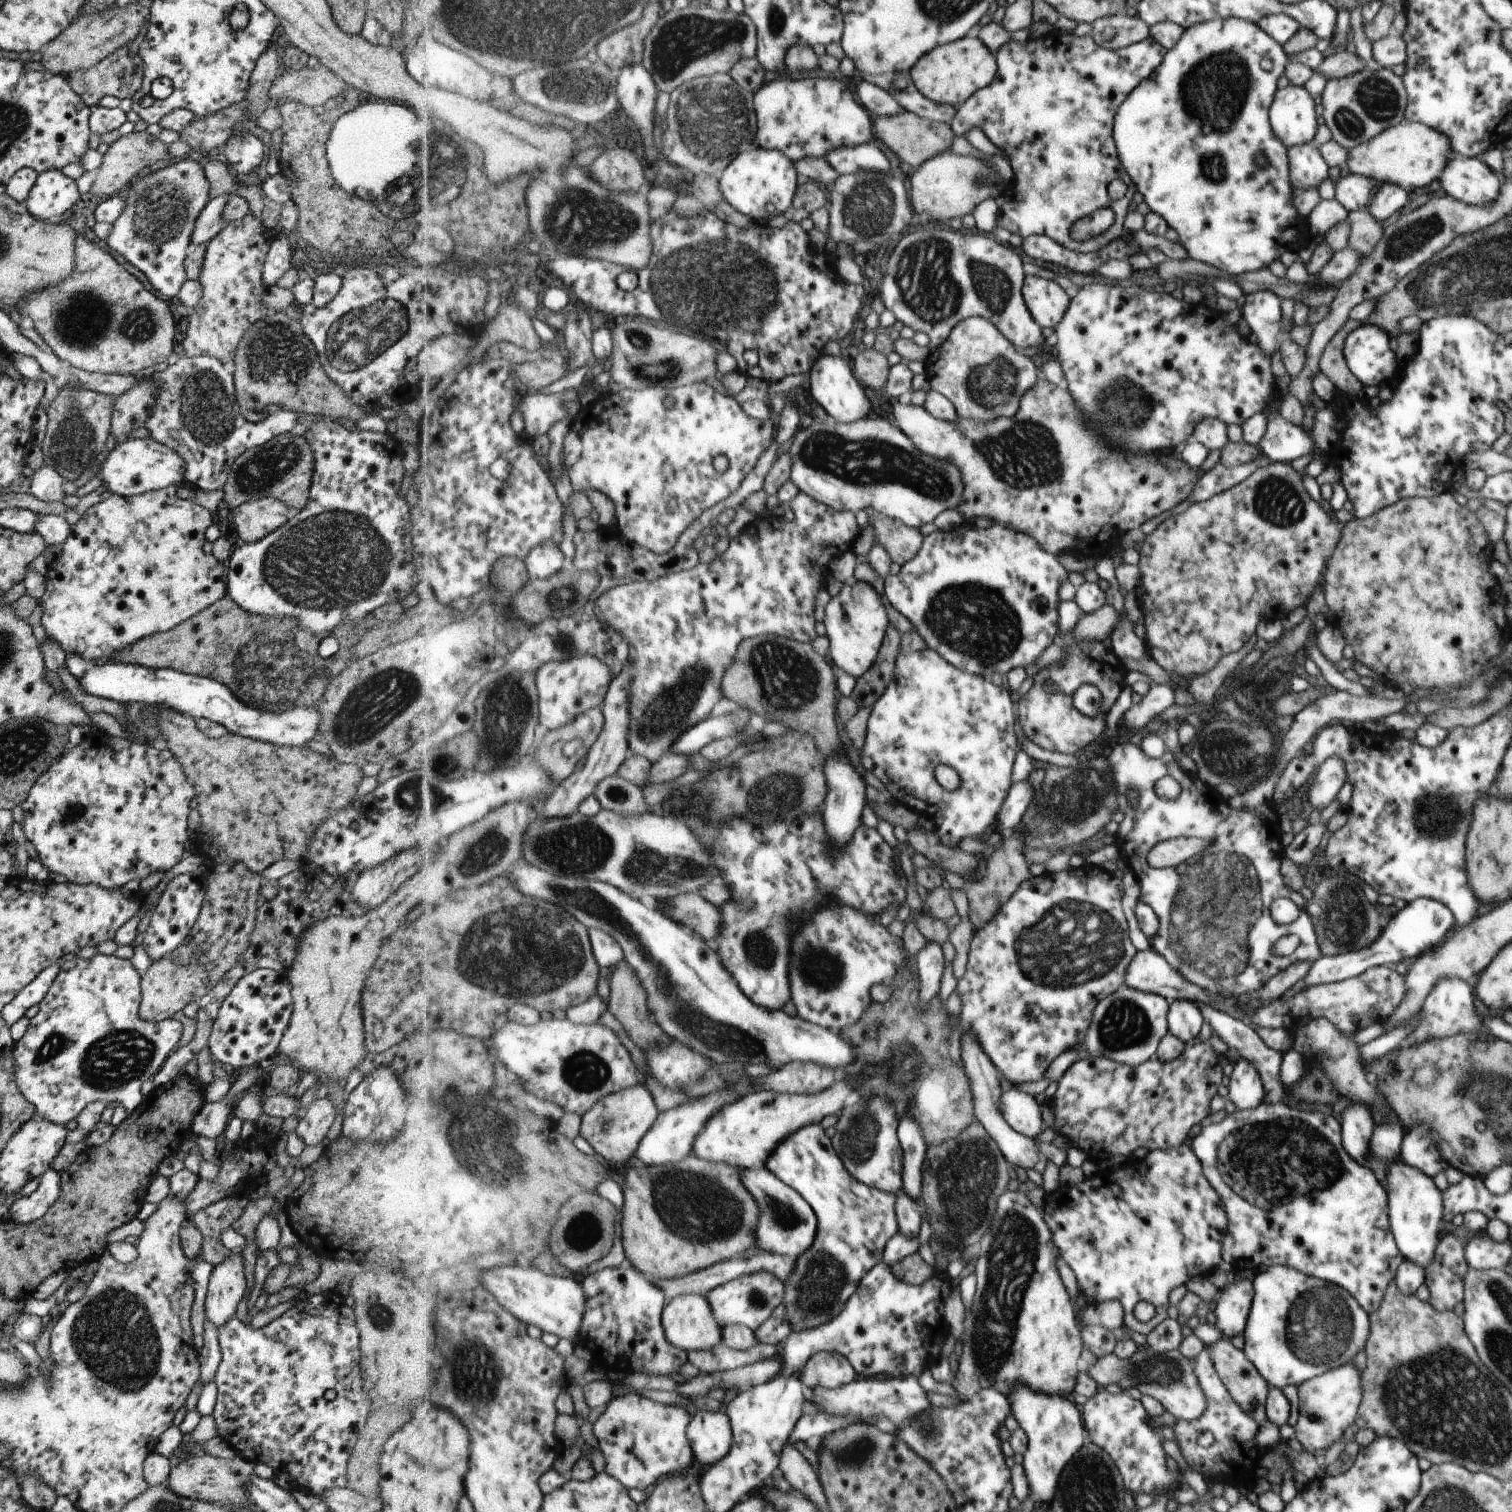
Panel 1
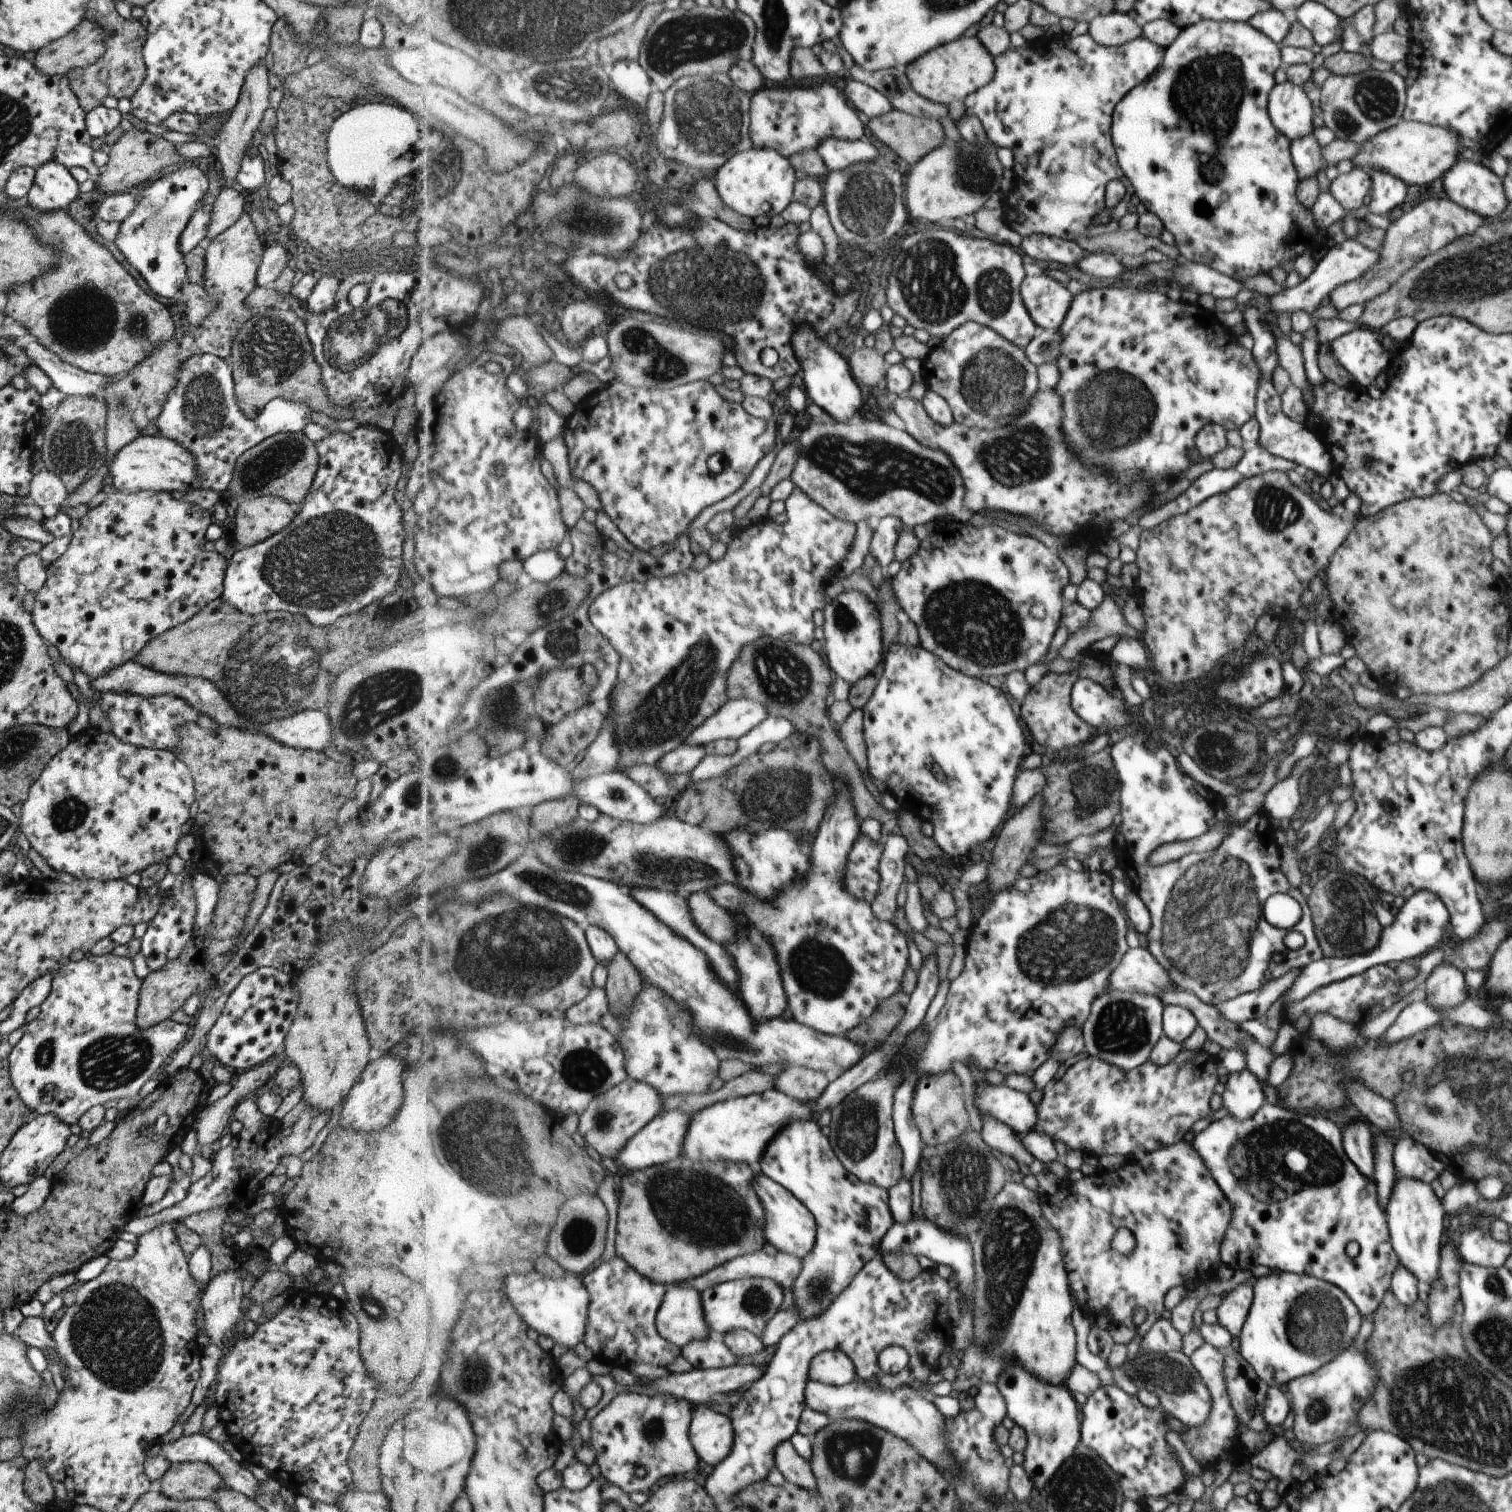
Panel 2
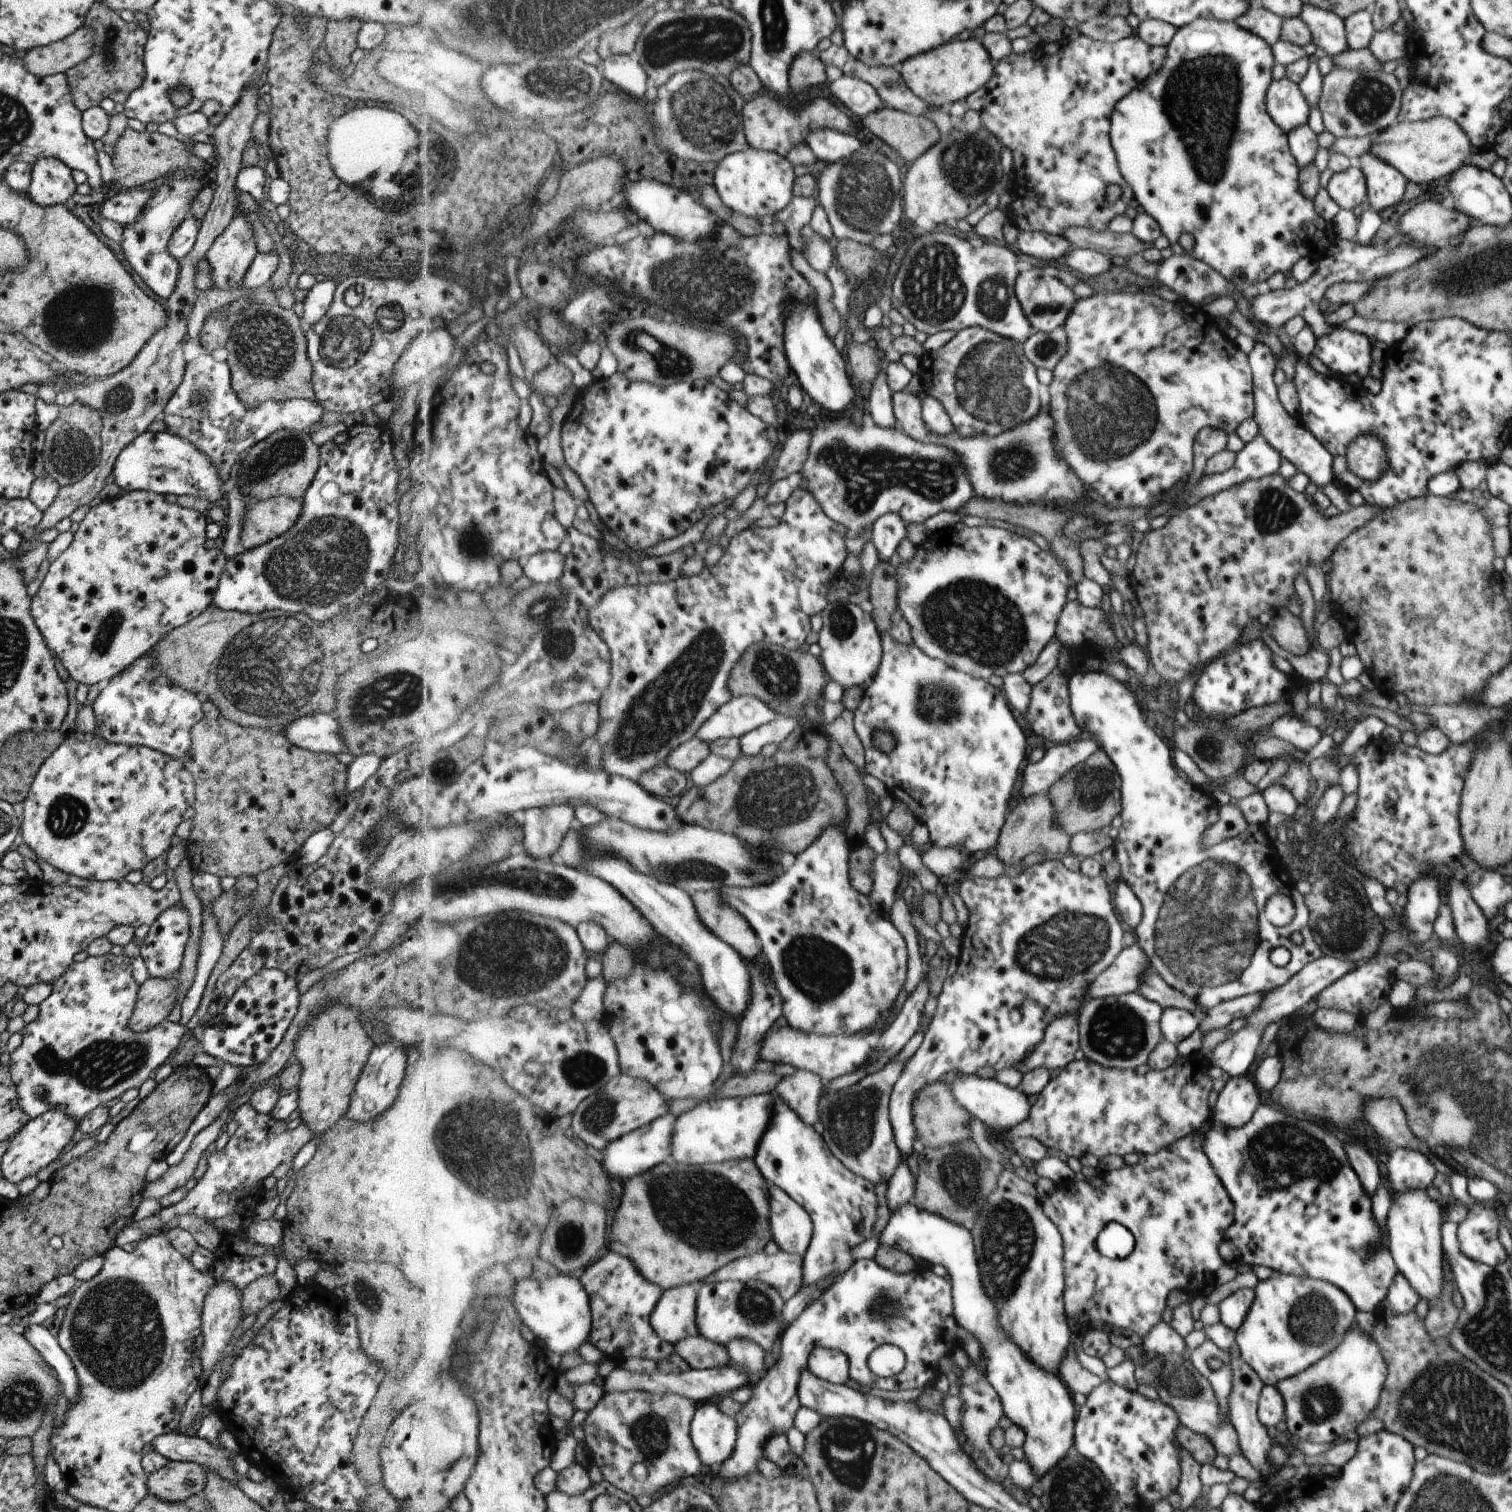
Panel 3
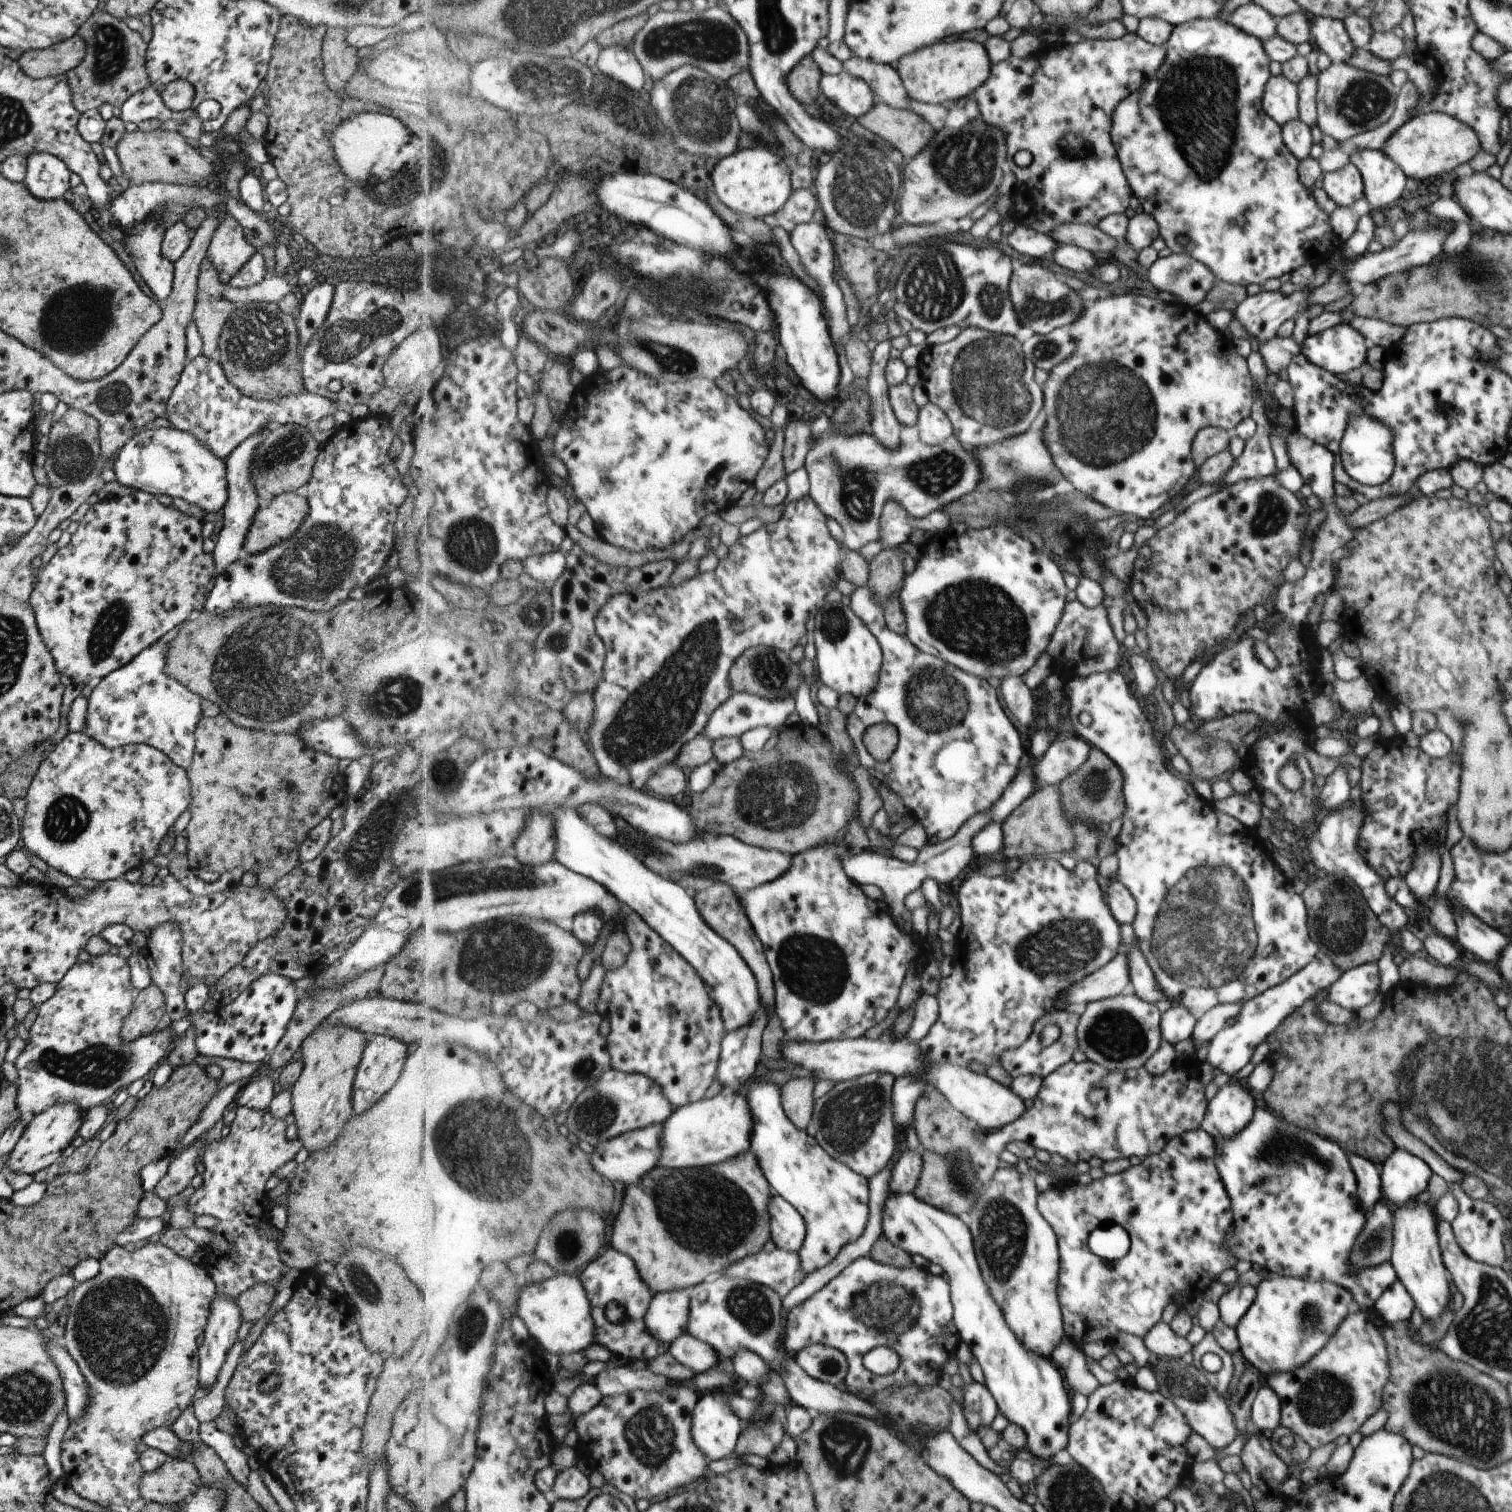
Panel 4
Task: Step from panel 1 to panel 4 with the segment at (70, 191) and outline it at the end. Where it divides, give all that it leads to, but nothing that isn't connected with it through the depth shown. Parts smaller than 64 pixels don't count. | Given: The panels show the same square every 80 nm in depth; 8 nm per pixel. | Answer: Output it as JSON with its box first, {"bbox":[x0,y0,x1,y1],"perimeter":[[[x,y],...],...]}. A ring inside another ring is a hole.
{"bbox":[24,153,71,201],"perimeter":[[[32,153],[26,161],[24,185],[36,198],[53,201],[71,190],[70,170],[65,162],[50,153]]]}

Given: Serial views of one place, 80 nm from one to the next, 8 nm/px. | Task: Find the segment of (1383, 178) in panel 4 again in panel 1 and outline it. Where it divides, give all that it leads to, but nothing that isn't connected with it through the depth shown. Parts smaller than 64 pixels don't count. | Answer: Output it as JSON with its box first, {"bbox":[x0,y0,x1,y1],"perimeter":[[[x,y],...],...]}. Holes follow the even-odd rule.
{"bbox":[1367,183,1408,223],"perimeter":[[[1382,183],[1367,209],[1380,223],[1381,220],[1390,219],[1392,214],[1400,212],[1406,206],[1406,202],[1408,202],[1408,194],[1404,188],[1397,184]]]}

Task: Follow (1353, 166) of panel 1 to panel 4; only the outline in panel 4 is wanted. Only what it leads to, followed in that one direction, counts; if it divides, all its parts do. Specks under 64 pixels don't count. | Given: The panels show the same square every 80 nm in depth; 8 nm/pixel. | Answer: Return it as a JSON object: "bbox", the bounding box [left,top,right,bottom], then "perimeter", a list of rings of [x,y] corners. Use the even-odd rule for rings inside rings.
{"bbox":[1380,113,1481,180],"perimeter":[[[1424,113],[1408,119],[1397,128],[1380,150],[1385,151],[1406,175],[1426,180],[1428,176],[1440,176],[1444,172],[1452,172],[1464,162],[1468,163],[1481,150],[1481,141],[1468,125],[1453,116]]]}

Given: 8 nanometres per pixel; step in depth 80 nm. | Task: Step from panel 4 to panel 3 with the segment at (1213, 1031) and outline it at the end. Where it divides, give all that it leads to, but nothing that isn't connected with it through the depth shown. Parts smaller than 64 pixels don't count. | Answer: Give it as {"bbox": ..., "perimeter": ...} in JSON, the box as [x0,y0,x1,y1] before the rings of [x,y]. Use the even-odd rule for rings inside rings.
{"bbox":[1201,990,1270,1036],"perimeter":[[[1270,990],[1258,991],[1221,1002],[1214,1008],[1208,1009],[1201,1024],[1203,1035],[1205,1036],[1208,1031],[1226,1029],[1233,1020],[1246,1019],[1262,1004],[1269,992]]]}

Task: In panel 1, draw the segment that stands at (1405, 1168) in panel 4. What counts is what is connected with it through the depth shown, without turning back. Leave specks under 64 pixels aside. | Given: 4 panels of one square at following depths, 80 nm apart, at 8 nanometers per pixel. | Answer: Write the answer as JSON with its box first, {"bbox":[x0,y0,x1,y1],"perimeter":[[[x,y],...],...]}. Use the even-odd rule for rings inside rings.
{"bbox":[1399,1124,1448,1178],"perimeter":[[[1417,1124],[1404,1135],[1399,1156],[1407,1165],[1434,1178],[1448,1166],[1441,1154],[1439,1138],[1441,1135],[1430,1125]]]}

